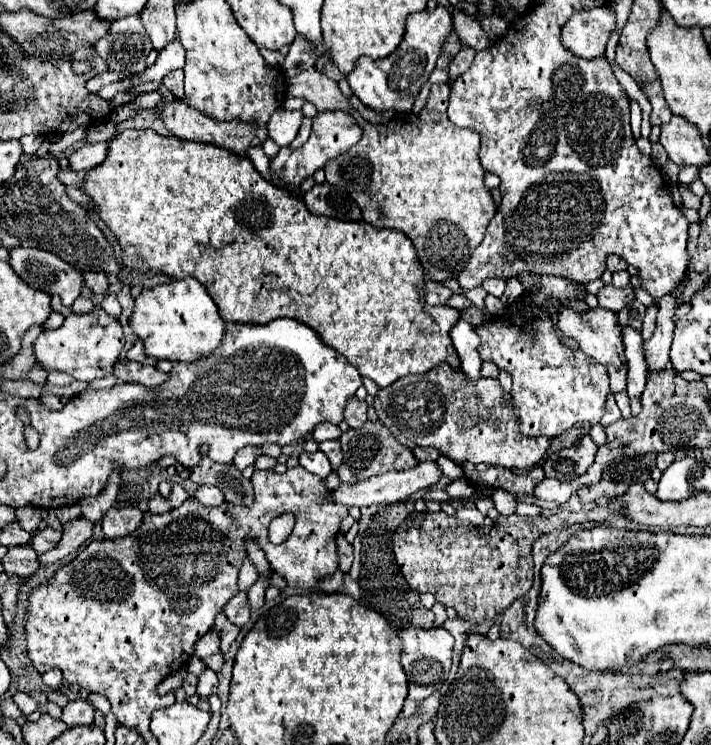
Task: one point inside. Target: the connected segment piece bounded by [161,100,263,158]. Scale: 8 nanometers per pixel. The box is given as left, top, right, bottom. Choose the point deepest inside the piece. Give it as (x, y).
(184, 122)

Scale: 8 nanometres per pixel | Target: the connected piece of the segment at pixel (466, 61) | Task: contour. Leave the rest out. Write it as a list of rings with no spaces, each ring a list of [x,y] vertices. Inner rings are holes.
[[[465,48],[465,50],[461,50],[461,52],[451,60],[451,64],[449,64],[449,80],[447,80],[447,82],[459,78],[459,76],[471,66],[473,56],[475,56],[475,50],[473,50],[473,48]]]

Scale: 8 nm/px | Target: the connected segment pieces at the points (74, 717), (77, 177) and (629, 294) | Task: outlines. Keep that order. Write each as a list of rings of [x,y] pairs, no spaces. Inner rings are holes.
[[[71,700],[65,708],[63,708],[63,714],[61,714],[61,720],[67,724],[67,726],[91,726],[93,724],[93,706],[85,700]]]
[[[61,170],[59,172],[59,180],[65,186],[77,186],[77,188],[81,188],[83,176],[85,176],[85,172],[73,172],[73,170]]]
[[[603,286],[597,294],[599,298],[599,306],[611,310],[611,312],[619,312],[621,308],[625,308],[631,300],[635,300],[635,290],[631,286],[625,288],[613,288],[613,286]]]

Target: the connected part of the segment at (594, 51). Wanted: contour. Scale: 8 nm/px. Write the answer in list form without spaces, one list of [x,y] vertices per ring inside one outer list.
[[[599,6],[579,12],[563,26],[563,46],[581,58],[599,58],[605,54],[609,36],[615,32],[617,16],[611,6]]]

